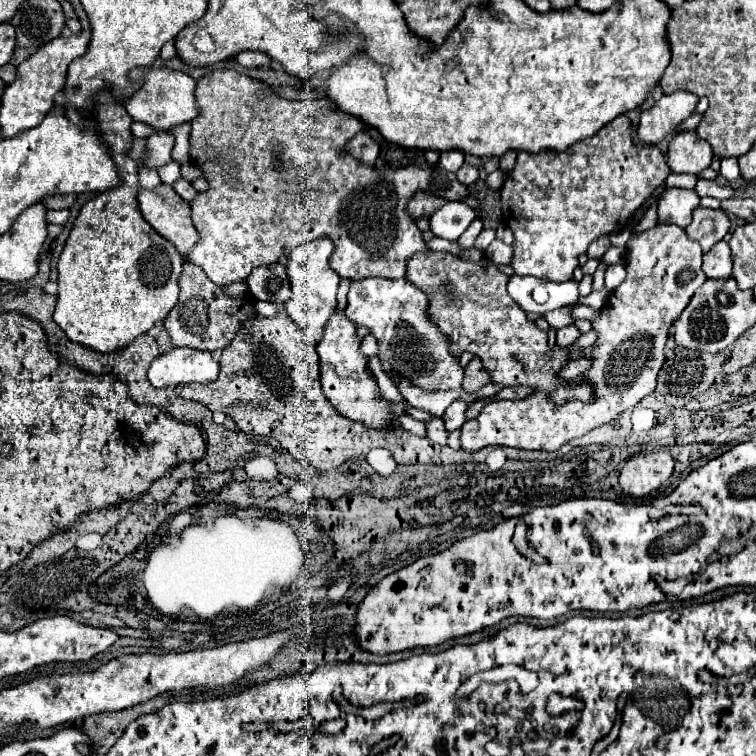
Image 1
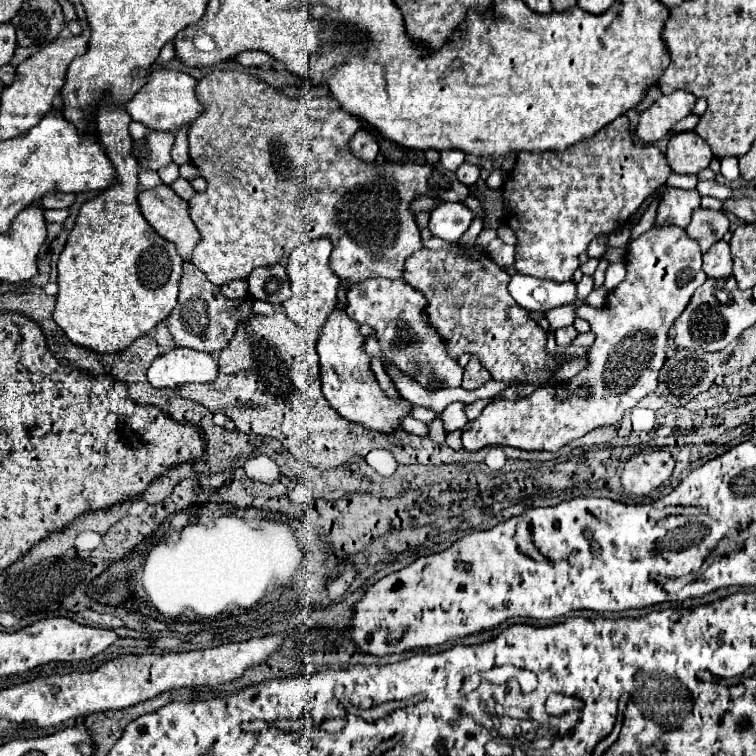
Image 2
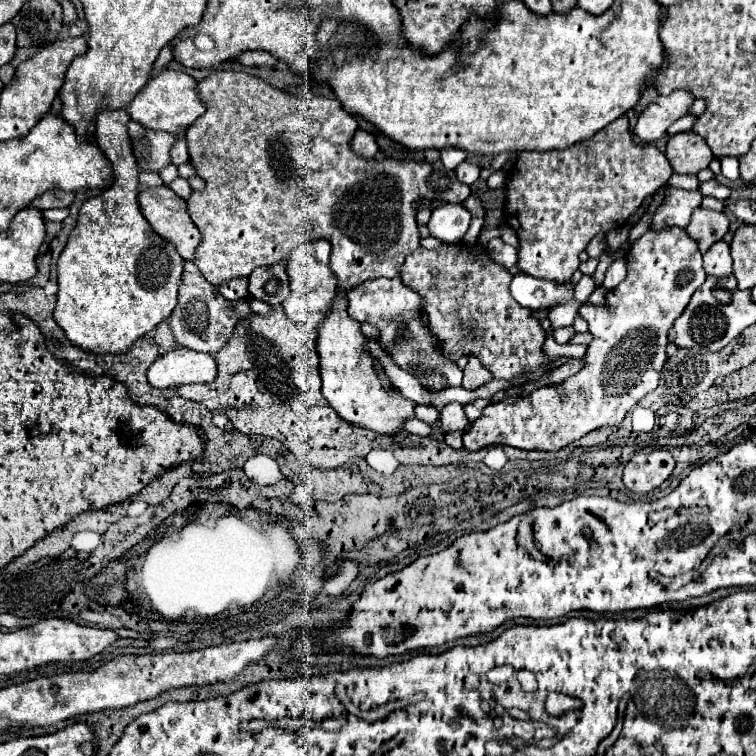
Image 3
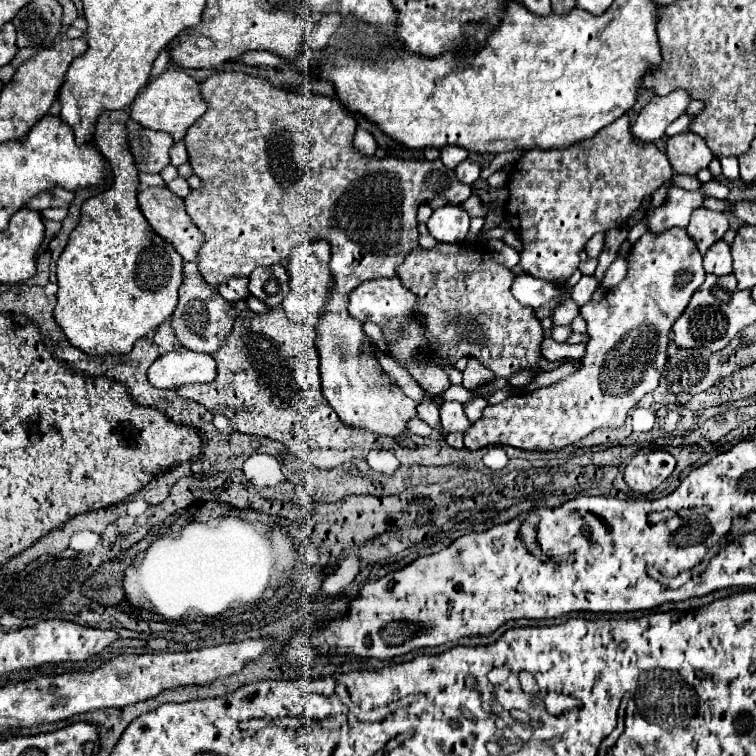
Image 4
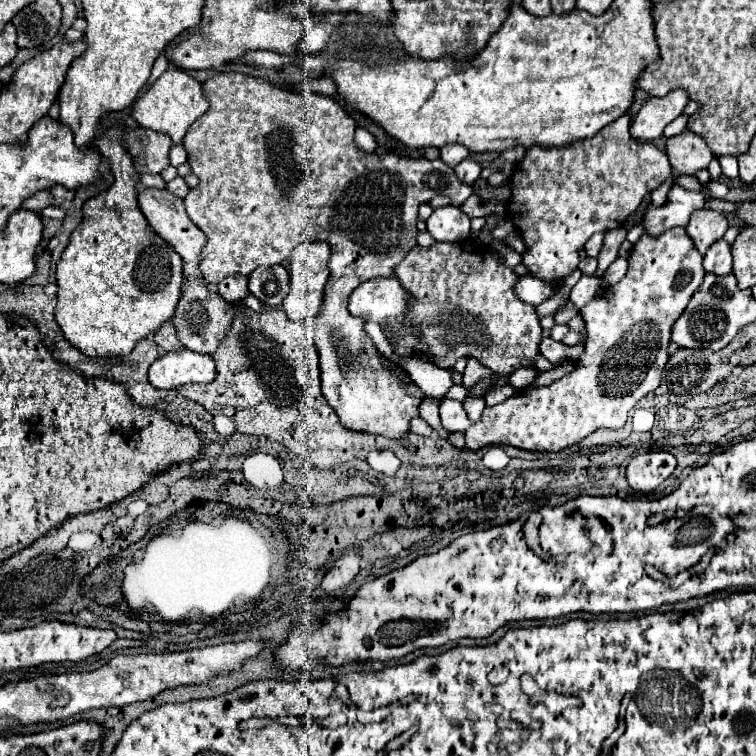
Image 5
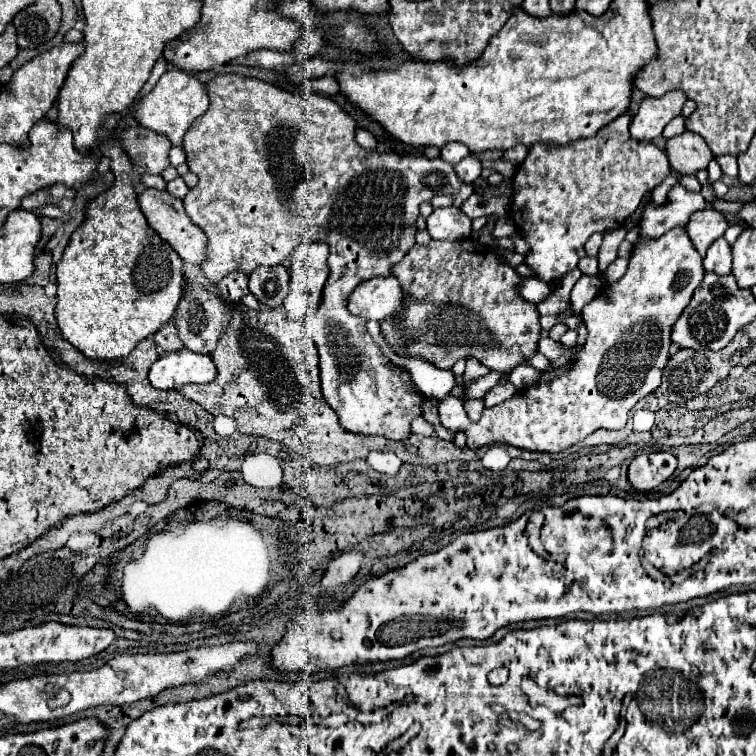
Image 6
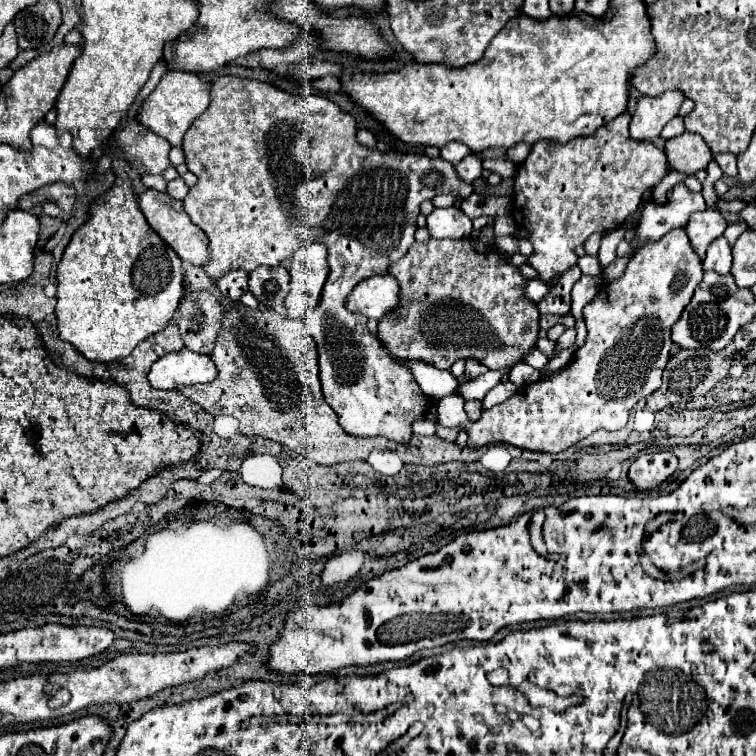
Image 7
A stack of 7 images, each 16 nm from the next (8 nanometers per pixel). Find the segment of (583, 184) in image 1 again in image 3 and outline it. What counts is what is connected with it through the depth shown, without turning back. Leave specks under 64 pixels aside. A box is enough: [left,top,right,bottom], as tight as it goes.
[504,114,672,284]

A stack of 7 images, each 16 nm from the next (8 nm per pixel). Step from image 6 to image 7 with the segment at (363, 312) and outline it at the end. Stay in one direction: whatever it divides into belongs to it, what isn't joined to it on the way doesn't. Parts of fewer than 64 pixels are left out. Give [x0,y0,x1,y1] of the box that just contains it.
[346,276,398,320]

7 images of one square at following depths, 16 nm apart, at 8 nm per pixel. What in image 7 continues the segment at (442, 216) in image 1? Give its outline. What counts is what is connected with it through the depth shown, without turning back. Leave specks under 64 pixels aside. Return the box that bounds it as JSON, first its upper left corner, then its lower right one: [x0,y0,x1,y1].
[428,208,472,238]

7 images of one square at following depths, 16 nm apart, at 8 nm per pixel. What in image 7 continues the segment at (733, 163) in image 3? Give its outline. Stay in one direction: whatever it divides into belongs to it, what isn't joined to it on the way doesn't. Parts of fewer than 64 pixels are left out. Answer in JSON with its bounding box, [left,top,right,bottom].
[712,152,738,176]

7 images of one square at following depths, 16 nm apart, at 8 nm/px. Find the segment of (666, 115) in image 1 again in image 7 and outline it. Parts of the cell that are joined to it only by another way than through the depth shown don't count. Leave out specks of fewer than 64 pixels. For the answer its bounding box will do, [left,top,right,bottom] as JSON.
[630,90,684,140]

